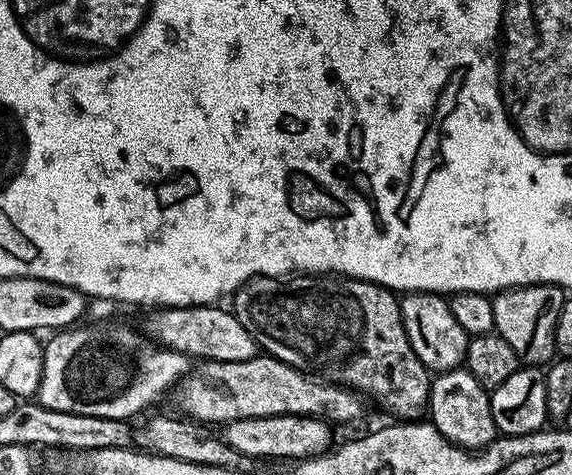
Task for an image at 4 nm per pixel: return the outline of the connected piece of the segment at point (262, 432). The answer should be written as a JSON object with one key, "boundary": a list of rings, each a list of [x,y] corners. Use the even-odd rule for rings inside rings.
{"boundary":[[[273,415],[272,417],[246,417],[224,421],[221,425],[221,436],[229,447],[241,451],[243,457],[291,457],[302,459],[316,457],[332,448],[332,426],[318,417],[302,417],[301,415]]]}

